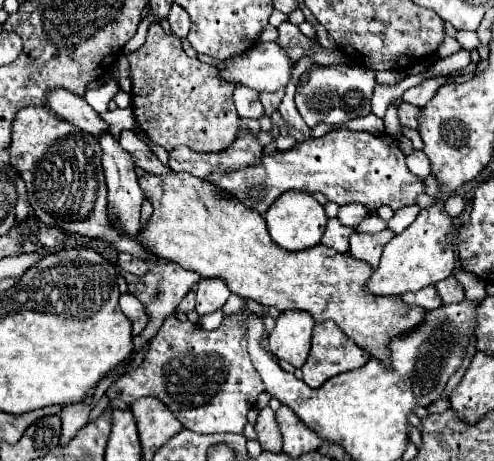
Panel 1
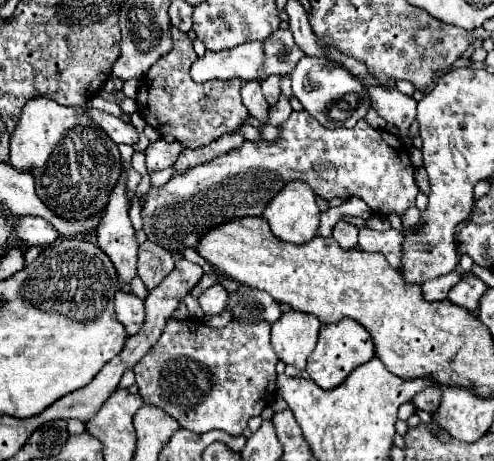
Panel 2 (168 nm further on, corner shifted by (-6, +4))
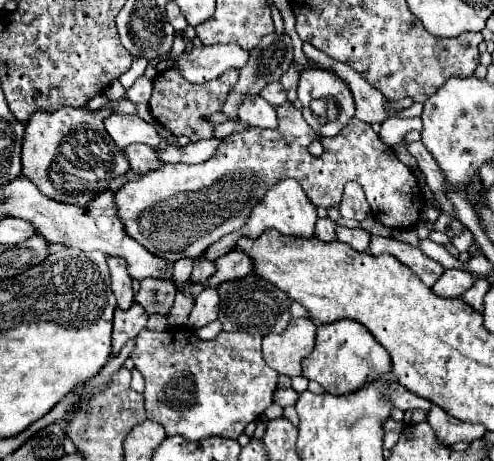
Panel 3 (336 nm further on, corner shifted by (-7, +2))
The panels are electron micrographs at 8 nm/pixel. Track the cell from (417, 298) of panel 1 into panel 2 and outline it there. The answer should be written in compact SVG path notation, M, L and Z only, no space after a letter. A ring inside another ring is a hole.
M452 270L450 274L444 274L440 278L434 278L430 282L424 282L422 284L422 294L428 302L434 302L434 300L446 300L448 292L452 286L456 286L460 282L460 272Z

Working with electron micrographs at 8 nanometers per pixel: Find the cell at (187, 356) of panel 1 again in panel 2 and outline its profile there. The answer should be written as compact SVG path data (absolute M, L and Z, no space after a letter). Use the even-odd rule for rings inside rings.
M170 318L162 330L162 336L160 340L154 344L154 348L142 358L142 362L138 362L134 366L134 374L136 374L136 384L140 386L140 396L144 398L146 404L152 404L152 406L158 406L162 408L166 414L170 414L174 420L178 420L180 428L186 428L190 432L196 432L196 434L204 434L204 432L210 432L210 430L224 430L232 436L240 436L248 424L248 420L252 416L260 416L262 410L270 404L270 400L276 396L276 364L278 364L278 358L270 346L270 324L268 322L258 322L254 326L250 324L240 324L240 322L230 322L226 328L210 328L206 326L204 322L198 322L198 320L174 320Z

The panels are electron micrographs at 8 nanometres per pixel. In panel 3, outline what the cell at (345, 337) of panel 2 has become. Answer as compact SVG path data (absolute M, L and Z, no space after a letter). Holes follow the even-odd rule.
M339 320L331 324L321 324L317 328L317 340L313 352L303 360L303 376L307 380L319 382L329 394L349 394L375 380L389 374L391 362L381 344L355 320Z

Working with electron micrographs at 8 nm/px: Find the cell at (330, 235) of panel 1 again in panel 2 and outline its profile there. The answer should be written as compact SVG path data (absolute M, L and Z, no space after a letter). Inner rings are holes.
M338 222L334 226L334 240L338 240L338 244L342 248L356 248L358 246L358 228L354 224L348 222Z

